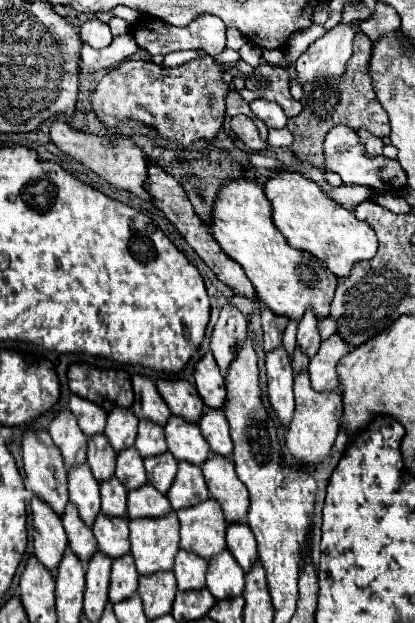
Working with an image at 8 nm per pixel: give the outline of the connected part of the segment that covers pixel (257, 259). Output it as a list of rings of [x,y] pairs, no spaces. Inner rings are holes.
[[[251,180],[225,182],[213,204],[211,234],[227,256],[237,260],[251,280],[255,294],[275,314],[291,320],[301,320],[305,310],[313,310],[319,320],[329,316],[329,304],[333,300],[337,278],[331,276],[321,260],[307,252],[299,252],[287,244],[283,234],[271,220],[271,204],[263,192],[263,184]]]

